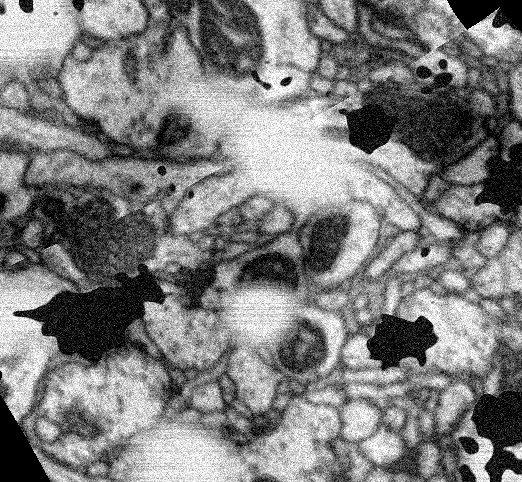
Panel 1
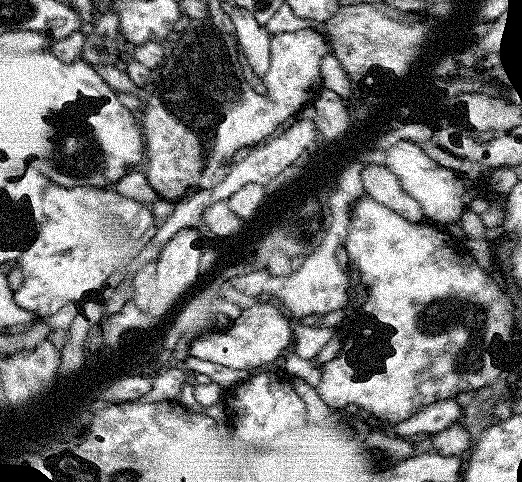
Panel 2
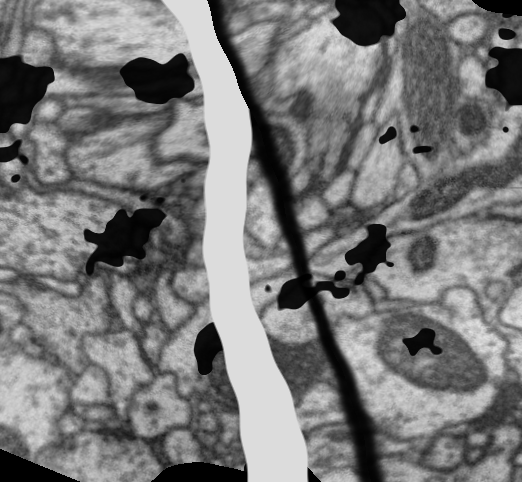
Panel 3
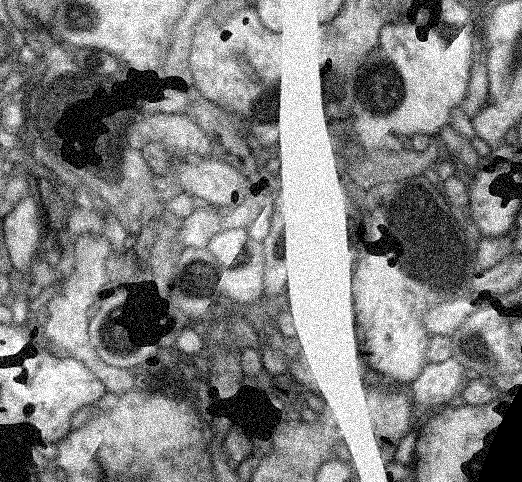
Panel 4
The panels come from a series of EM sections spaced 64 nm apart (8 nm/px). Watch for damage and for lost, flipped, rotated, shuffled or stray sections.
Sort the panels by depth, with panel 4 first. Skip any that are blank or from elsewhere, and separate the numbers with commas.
4, 2, 1, 3

